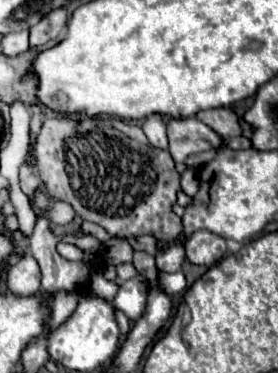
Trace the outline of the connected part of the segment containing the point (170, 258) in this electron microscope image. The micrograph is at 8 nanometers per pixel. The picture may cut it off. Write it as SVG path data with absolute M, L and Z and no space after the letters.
M174 245L166 253L162 253L162 255L156 257L156 265L164 273L176 273L176 271L180 271L182 261L184 261L184 247L182 245Z

